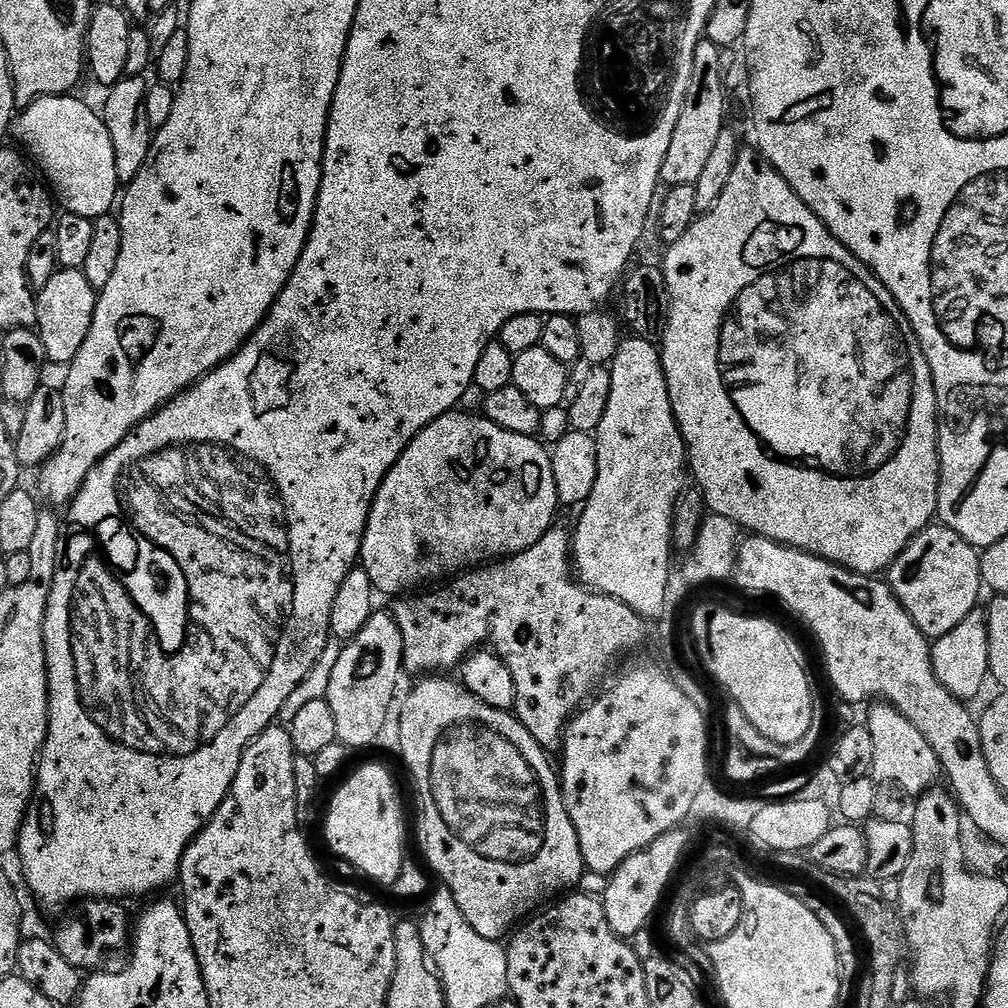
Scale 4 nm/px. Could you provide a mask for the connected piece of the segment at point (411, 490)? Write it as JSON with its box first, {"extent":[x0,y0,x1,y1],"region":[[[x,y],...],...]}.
{"extent":[359,410,558,598],"region":[[[453,410],[447,412],[445,416],[439,416],[437,420],[430,422],[430,426],[426,426],[414,437],[410,446],[406,446],[406,450],[398,458],[398,462],[394,462],[394,466],[386,474],[386,478],[374,498],[372,509],[368,515],[368,525],[364,531],[364,541],[360,547],[359,563],[366,570],[366,574],[370,574],[370,582],[379,595],[381,592],[384,596],[396,598],[409,590],[419,589],[416,587],[426,583],[427,580],[441,579],[440,581],[443,581],[445,578],[455,577],[473,566],[480,566],[485,562],[495,561],[497,558],[515,556],[516,553],[524,552],[530,546],[534,546],[534,542],[541,540],[548,533],[548,529],[553,527],[555,520],[552,519],[556,516],[558,501],[549,449],[536,436],[514,434],[510,430],[502,430],[502,426],[498,426],[494,422],[485,420],[483,415],[471,416],[468,412],[460,411]]]}

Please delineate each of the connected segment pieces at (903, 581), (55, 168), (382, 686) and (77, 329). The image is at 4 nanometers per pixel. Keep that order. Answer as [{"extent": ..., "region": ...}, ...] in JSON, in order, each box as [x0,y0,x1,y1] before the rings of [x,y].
[{"extent":[886,522,982,638],"region":[[[933,522],[902,550],[886,573],[887,583],[900,599],[918,630],[929,638],[950,634],[966,614],[977,611],[982,593],[980,552],[954,530]]]},{"extent":[10,96,118,221],"region":[[[44,96],[32,101],[13,115],[10,136],[33,161],[40,160],[39,171],[55,199],[60,199],[61,209],[93,221],[109,215],[118,204],[115,150],[101,113],[74,97]]]},{"extent":[326,611,403,748],"region":[[[373,611],[364,629],[341,647],[338,663],[330,674],[326,699],[334,713],[337,741],[345,748],[368,748],[383,734],[403,672],[402,630],[398,630],[396,617],[391,611]]]},{"extent":[36,268,97,364],"region":[[[60,268],[54,278],[50,278],[50,282],[46,282],[46,286],[39,289],[36,297],[36,328],[42,338],[46,360],[48,356],[52,364],[71,364],[78,350],[82,350],[82,342],[86,342],[90,334],[97,299],[97,289],[90,286],[79,268]]]}]

